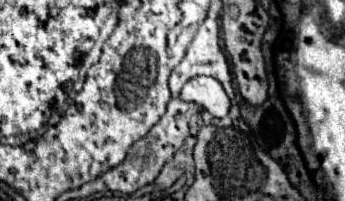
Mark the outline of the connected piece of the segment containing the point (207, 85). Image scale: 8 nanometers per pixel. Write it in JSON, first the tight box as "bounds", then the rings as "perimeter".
{"bounds":[183,77,229,119],"perimeter":[[[195,77],[183,89],[183,101],[205,107],[213,117],[223,119],[229,113],[229,97],[219,81],[211,77]]]}

